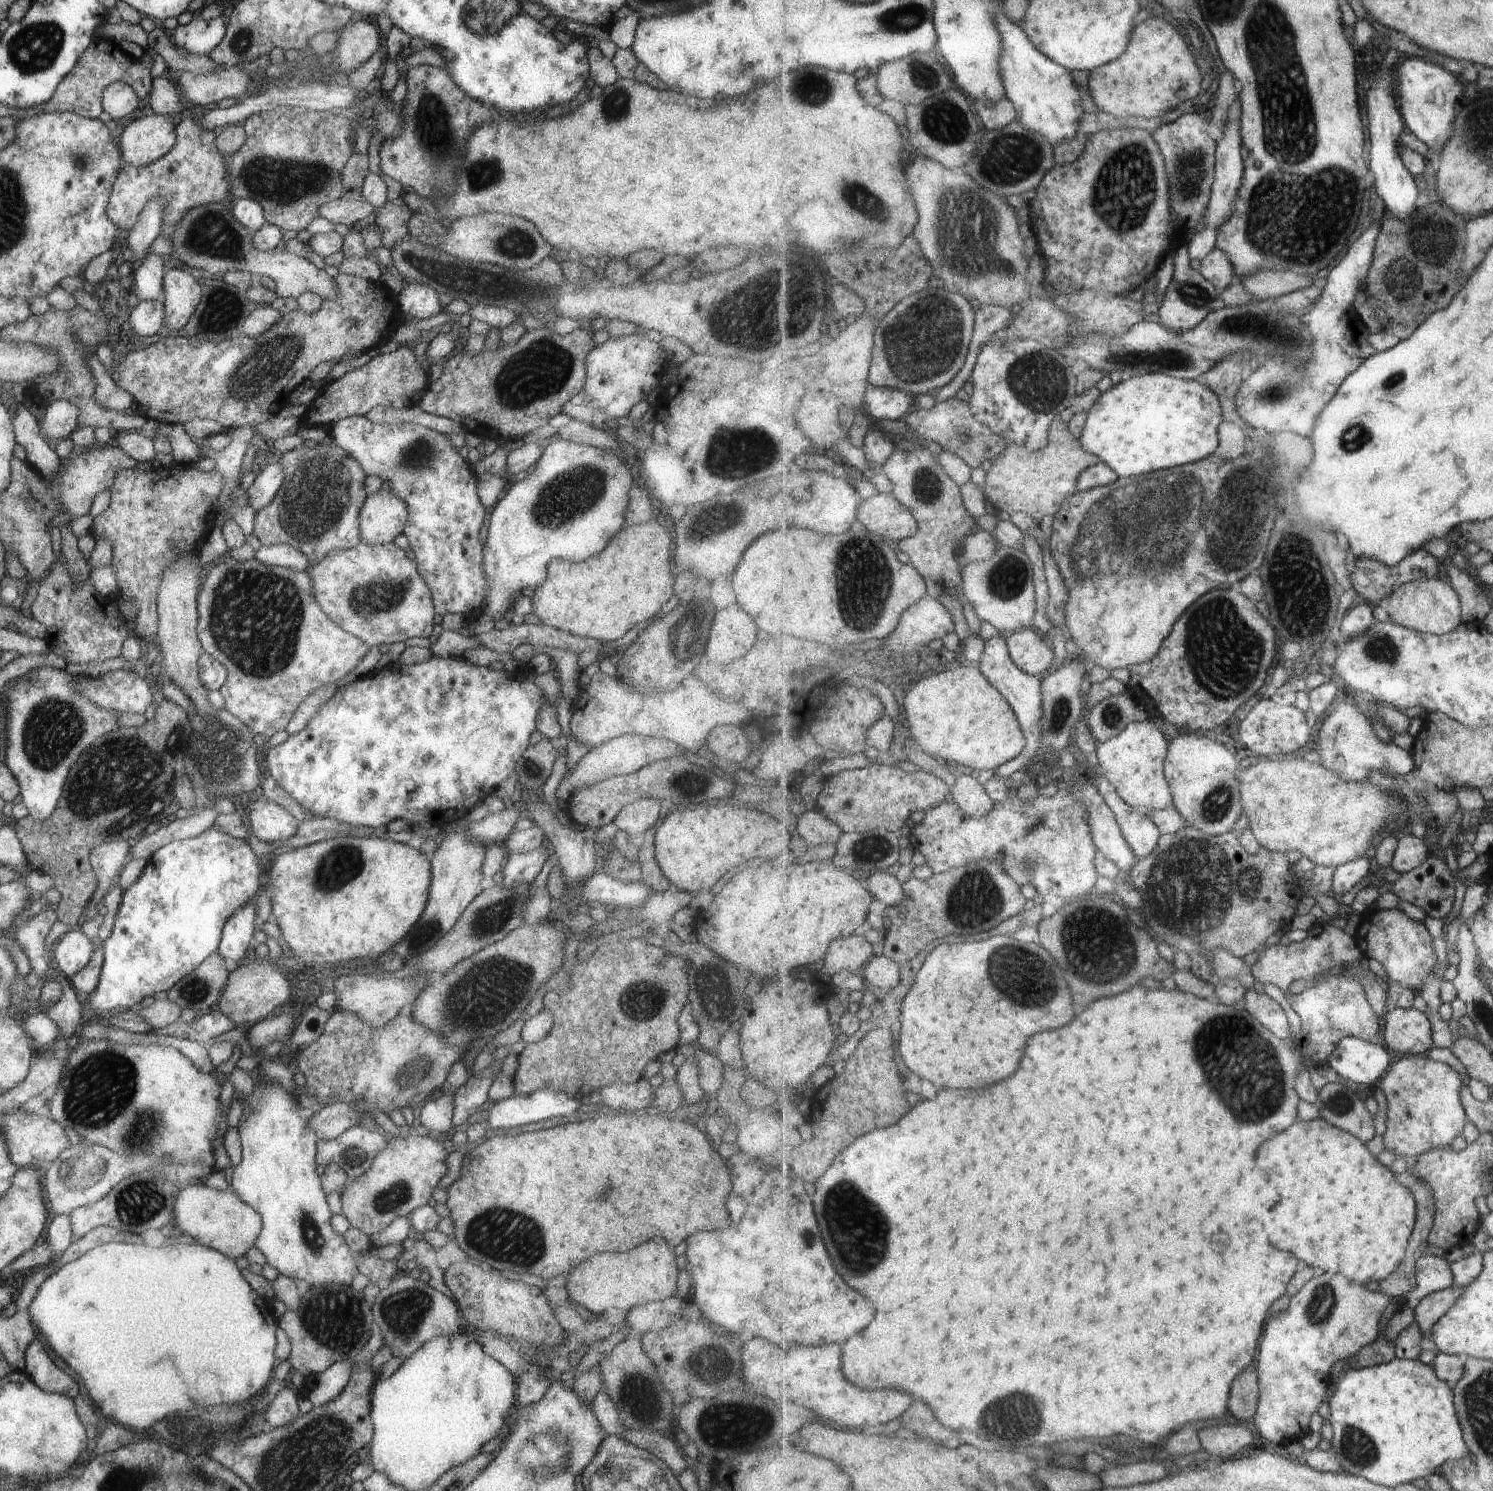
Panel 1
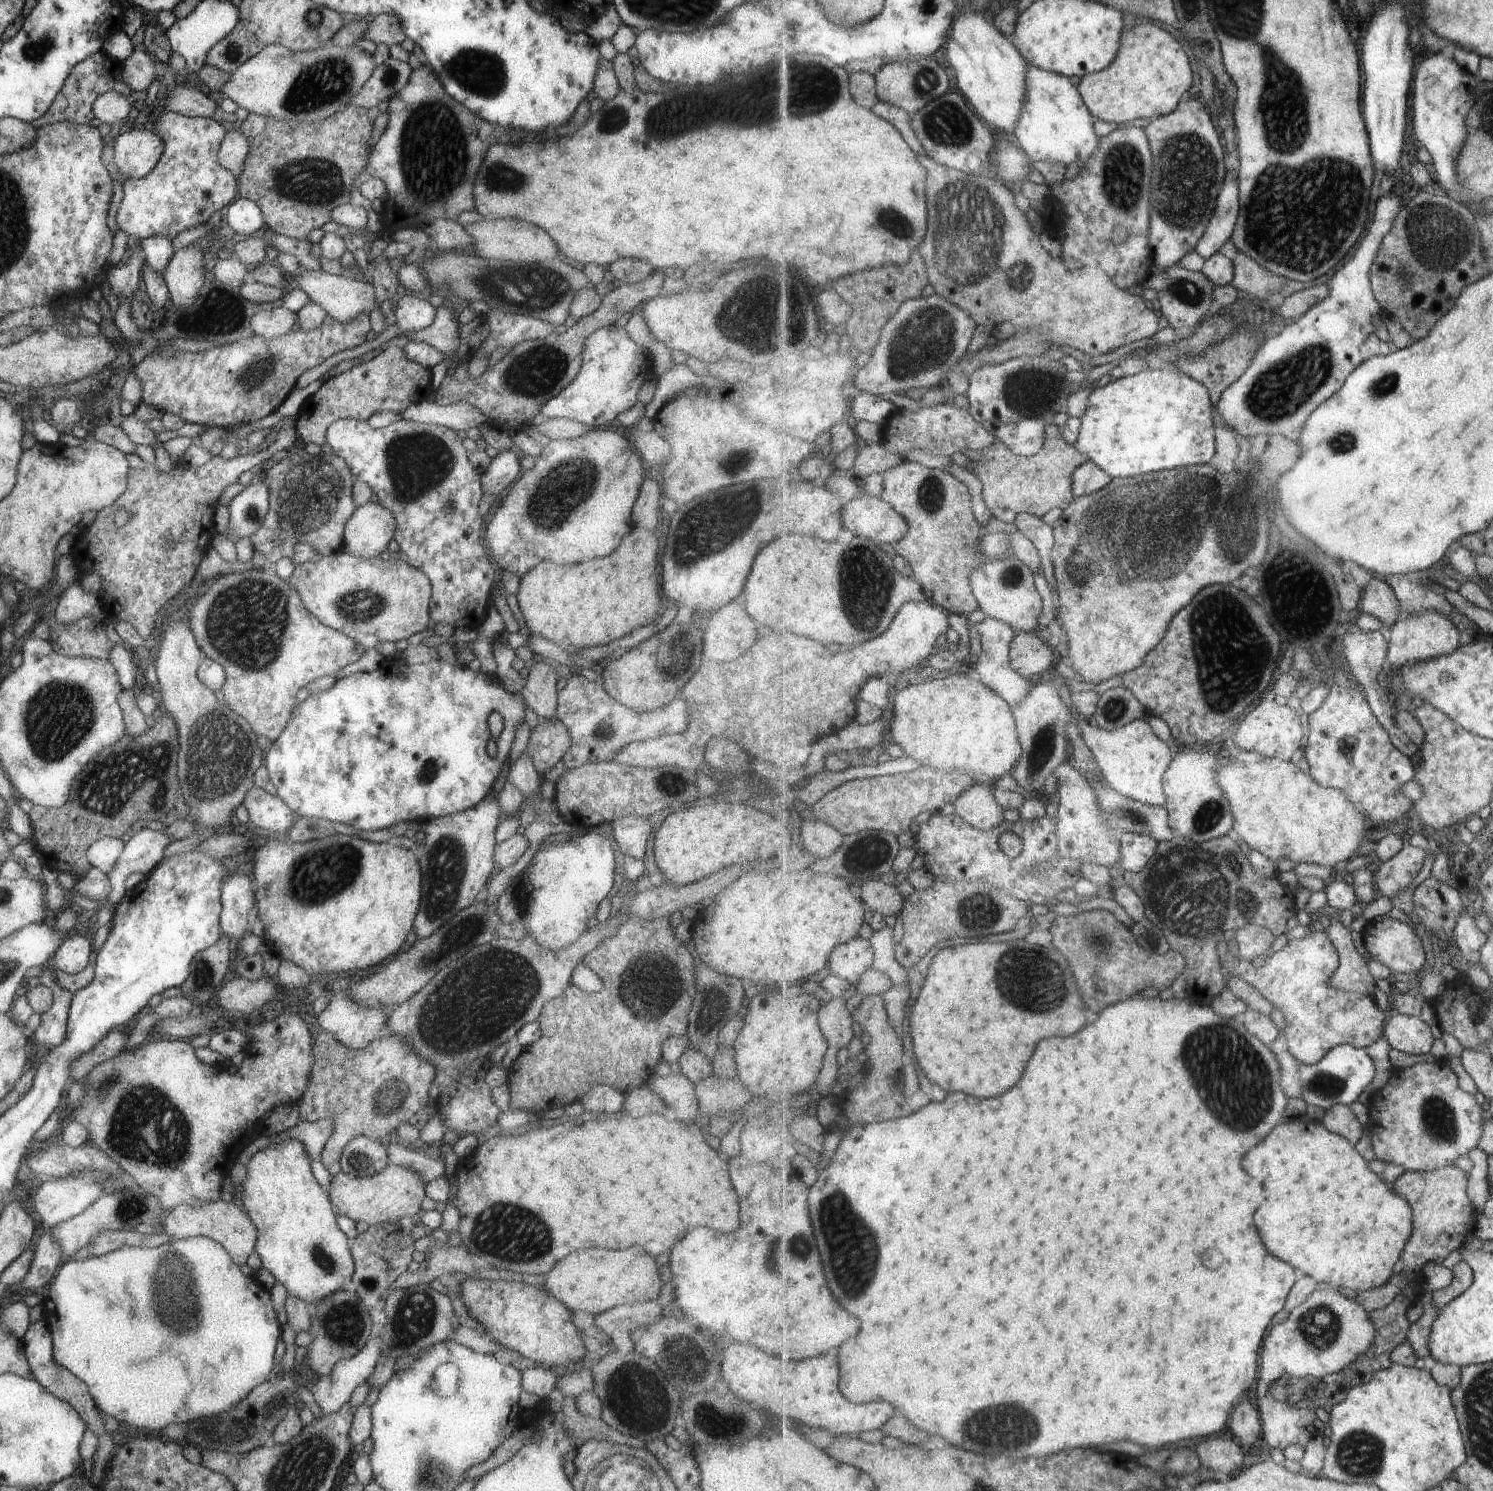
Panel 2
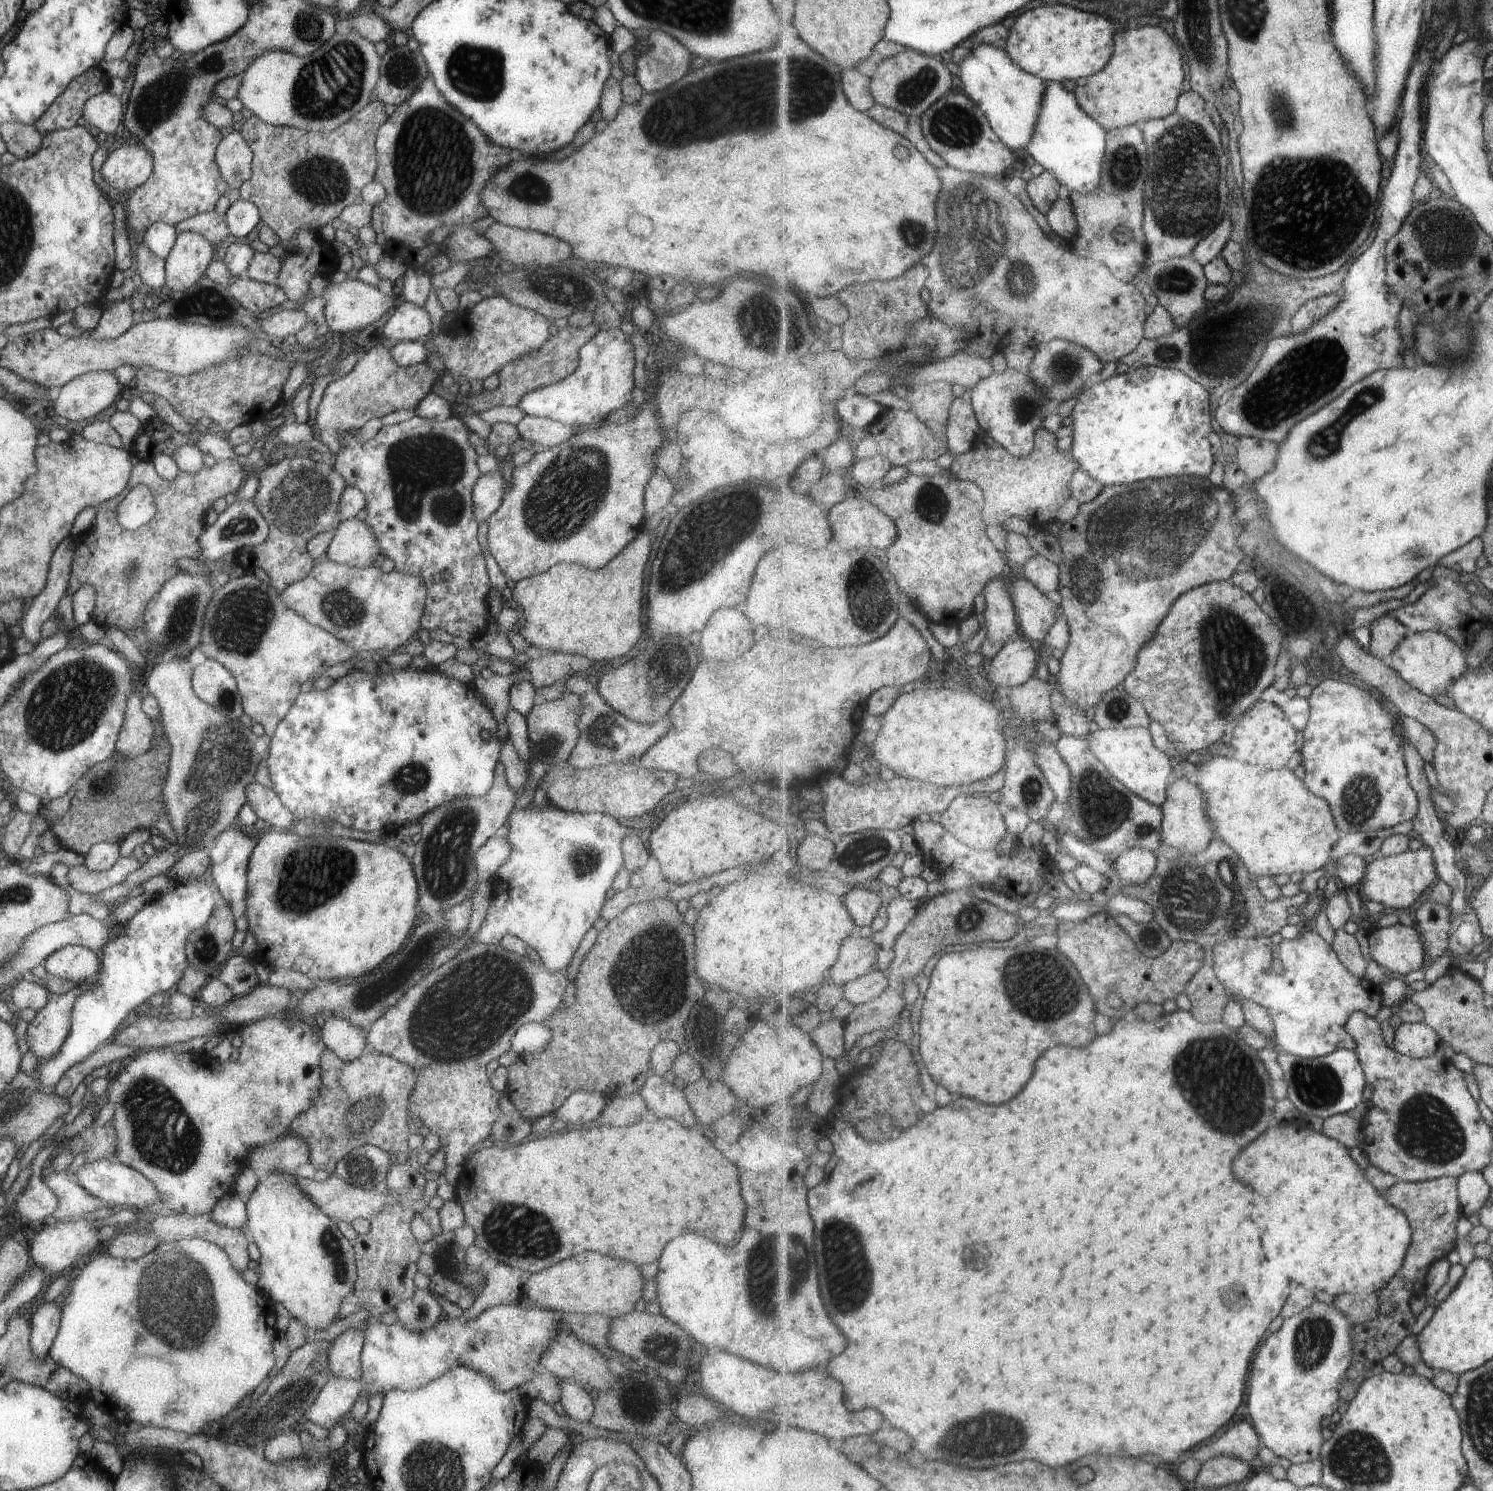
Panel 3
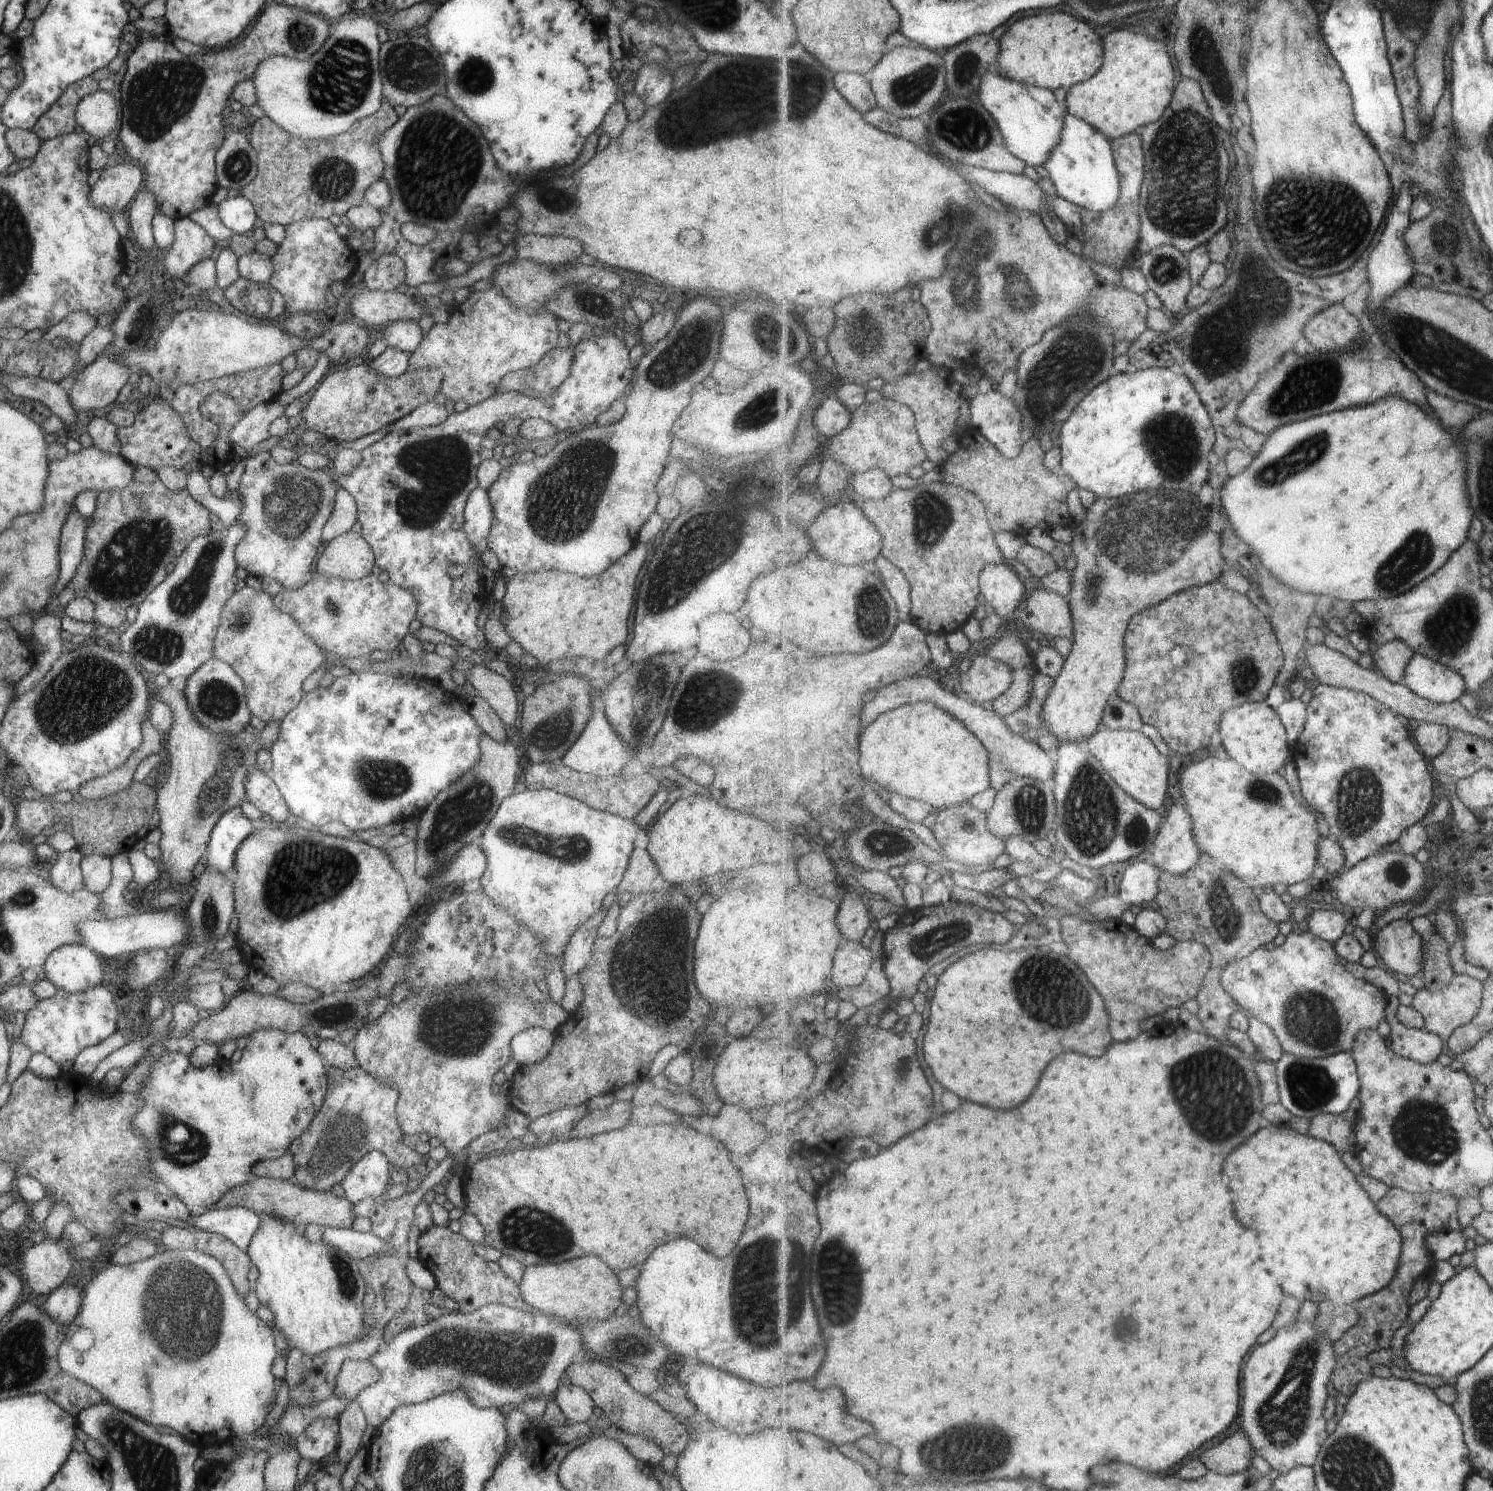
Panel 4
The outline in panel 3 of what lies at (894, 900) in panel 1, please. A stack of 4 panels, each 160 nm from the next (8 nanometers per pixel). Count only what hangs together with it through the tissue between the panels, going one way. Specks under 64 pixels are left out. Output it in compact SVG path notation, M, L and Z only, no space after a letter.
M875 885L857 886L843 897L857 928L872 926L881 908L881 897Z

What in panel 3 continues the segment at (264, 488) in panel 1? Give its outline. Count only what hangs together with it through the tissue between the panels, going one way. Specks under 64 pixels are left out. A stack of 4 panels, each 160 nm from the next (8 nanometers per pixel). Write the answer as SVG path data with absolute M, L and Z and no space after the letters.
M252 498L249 500L236 499L232 504L218 514L217 519L210 526L205 526L203 532L198 536L198 557L199 562L217 562L222 560L224 554L239 550L249 549L254 545L262 543L268 535L268 526L263 516L255 505Z

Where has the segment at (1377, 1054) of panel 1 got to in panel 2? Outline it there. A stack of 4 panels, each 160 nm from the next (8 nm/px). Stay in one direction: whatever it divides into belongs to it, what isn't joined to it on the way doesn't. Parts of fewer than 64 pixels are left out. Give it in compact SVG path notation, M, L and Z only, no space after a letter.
M1349 1043L1336 1046L1316 1065L1301 1063L1298 1068L1302 1082L1302 1100L1308 1105L1320 1106L1325 1111L1341 1103L1353 1104L1365 1092L1365 1088L1373 1082L1375 1062L1365 1049L1358 1049Z

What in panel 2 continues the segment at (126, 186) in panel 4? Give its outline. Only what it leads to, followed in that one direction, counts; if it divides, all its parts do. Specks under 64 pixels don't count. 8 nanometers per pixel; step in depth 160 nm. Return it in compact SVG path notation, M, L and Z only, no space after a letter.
M132 128L113 141L112 162L127 179L143 178L155 166L162 151L162 140L152 130Z

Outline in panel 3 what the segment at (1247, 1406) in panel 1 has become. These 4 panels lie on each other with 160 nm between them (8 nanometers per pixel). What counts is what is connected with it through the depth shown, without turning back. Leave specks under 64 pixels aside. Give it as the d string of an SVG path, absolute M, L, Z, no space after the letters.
M1239 1418L1222 1437L1213 1440L1209 1446L1201 1446L1192 1456L1203 1464L1219 1455L1231 1455L1249 1462L1257 1457L1262 1446L1262 1440L1251 1422Z

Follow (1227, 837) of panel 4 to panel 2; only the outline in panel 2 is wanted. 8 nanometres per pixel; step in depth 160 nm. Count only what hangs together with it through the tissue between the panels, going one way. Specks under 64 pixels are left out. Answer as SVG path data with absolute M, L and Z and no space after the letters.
M1265 757L1261 761L1250 762L1241 764L1241 762L1235 762L1235 764L1229 764L1229 766L1223 766L1219 770L1219 778L1217 778L1221 788L1224 788L1224 793L1228 796L1230 800L1230 809L1235 816L1235 826L1233 828L1233 835L1236 839L1240 839L1248 846L1251 851L1259 851L1261 854L1264 854L1269 860L1272 860L1274 863L1279 858L1286 858L1291 860L1295 864L1301 863L1311 863L1314 865L1321 865L1324 867L1329 867L1330 869L1336 869L1342 866L1346 861L1349 861L1357 854L1362 852L1361 838L1363 839L1363 834L1365 828L1370 824L1368 819L1362 812L1359 812L1355 807L1352 806L1350 800L1347 798L1347 795L1339 789L1334 788L1323 788L1319 786L1316 780L1313 780L1309 774L1301 771L1295 764L1292 764L1290 761L1284 761L1278 758L1269 758Z

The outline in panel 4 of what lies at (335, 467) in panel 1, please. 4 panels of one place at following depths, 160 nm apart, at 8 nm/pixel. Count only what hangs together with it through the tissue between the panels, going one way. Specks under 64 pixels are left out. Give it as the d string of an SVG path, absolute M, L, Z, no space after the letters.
M261 451L246 459L234 493L242 502L236 521L245 527L244 535L236 542L234 559L237 566L246 570L249 575L258 578L269 576L276 580L281 588L296 590L310 579L309 565L313 564L313 556L322 545L321 531L331 514L338 486L334 486L329 475L322 469L308 470L297 460L285 465L273 460L269 451Z

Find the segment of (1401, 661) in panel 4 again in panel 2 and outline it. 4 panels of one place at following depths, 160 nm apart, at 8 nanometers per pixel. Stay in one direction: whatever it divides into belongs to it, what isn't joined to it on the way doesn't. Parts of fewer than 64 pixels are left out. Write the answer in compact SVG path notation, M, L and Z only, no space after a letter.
M1370 578L1363 581L1366 591L1360 600L1360 612L1380 620L1391 628L1400 618L1400 601L1387 580Z

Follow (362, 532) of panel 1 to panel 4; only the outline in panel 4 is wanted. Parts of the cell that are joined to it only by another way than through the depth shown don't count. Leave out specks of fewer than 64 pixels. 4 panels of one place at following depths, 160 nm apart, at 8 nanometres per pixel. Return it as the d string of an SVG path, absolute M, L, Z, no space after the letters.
M349 530L323 545L315 570L321 575L354 581L369 575L373 564L369 544L360 534Z

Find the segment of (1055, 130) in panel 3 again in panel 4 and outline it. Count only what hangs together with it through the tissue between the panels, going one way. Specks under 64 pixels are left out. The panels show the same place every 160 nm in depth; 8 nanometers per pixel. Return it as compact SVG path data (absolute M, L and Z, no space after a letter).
M1065 106L1066 117L1060 143L1044 164L1059 196L1095 212L1107 212L1120 202L1121 173L1117 168L1112 141L1086 120L1077 118Z

